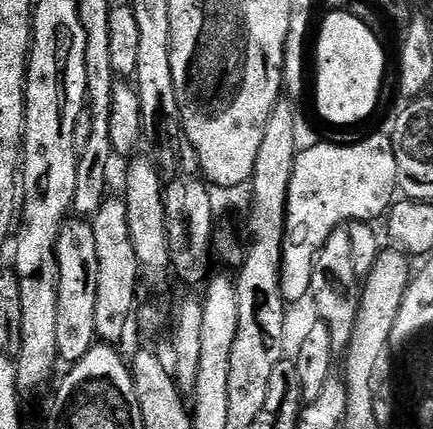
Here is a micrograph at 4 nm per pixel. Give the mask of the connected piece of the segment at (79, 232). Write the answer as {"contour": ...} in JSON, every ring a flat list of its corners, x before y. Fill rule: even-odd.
{"contour":[[88,221,62,225,56,236,55,257,57,273,57,357,62,363,72,364,80,360,95,346,95,298,94,267,97,265,95,242]]}

